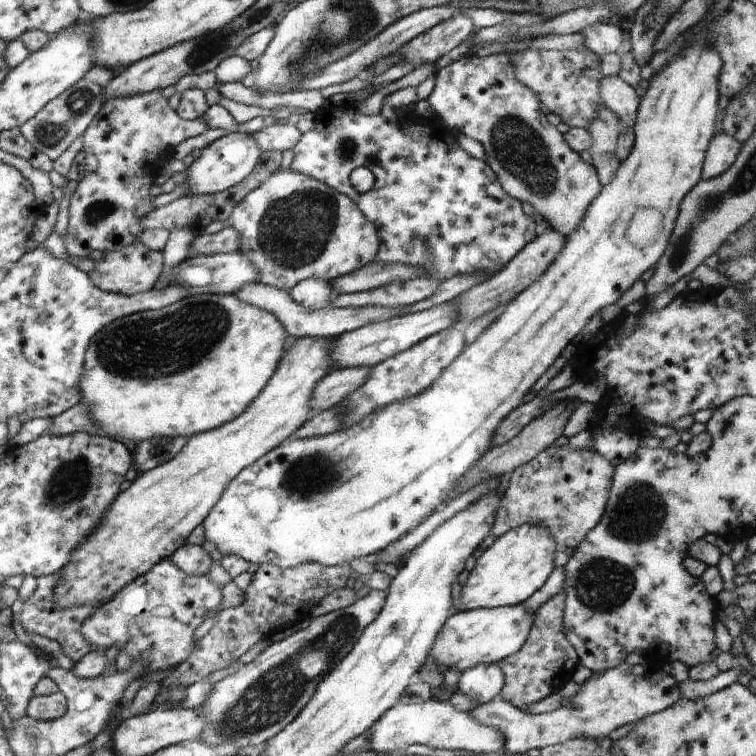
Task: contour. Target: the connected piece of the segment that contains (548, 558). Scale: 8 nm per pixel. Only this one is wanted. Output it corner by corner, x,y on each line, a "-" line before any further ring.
522,524
499,536
482,552
468,579
462,584
460,610
502,608
518,606
544,586
554,567
554,554
558,546
544,526

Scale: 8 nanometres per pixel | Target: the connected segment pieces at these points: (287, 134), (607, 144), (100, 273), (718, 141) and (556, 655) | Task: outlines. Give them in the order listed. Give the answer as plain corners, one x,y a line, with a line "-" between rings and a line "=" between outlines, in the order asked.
278,122
264,126
260,131
250,134
261,151
286,152
298,144
302,138
296,125
284,125
=
607,107
586,128
590,134
589,152
593,160
592,166
602,186
606,186
614,178
620,166
616,156
616,143
621,128
620,118
=
139,239
134,240
128,246
122,246
118,250
104,252
100,261
94,261
94,269
90,272
90,280
98,285
98,288
106,292
120,293
126,296
142,294
154,287
164,266
162,252
152,251
=
720,129
710,140
706,150
703,164
703,179
708,180
723,175
738,156
741,144
738,140
730,138
728,134
=
560,590
548,602
537,608
532,628
522,648
498,662
504,674
504,688
500,696
518,710
527,712
532,704
562,690
569,681
572,681
574,670
579,665
579,656
562,632
564,608
565,594
564,590

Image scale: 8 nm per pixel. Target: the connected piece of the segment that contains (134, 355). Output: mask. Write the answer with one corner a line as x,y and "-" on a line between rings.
197,294
161,309
147,310
114,320
113,323
106,326
106,332
102,332
102,336
98,336
98,340
94,340
94,348
90,348
90,360
86,360
86,372
90,372
90,380
86,380
86,402
82,400
82,404
88,408
92,420
98,424
98,428
102,428
101,434
122,444
128,442
128,444
138,446
144,440
156,437
176,438
176,436
181,436
189,439
191,436
208,432
234,420
248,408
252,400
267,386
272,374
276,372
288,337
286,329
273,314
258,306
244,304
233,294

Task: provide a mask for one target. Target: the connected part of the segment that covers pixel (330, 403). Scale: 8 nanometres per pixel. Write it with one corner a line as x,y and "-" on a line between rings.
370,368
329,371
329,374
326,374
319,384
316,384
312,392
310,410
319,413
340,406
342,400
350,396
350,392
358,390
358,386
366,382
368,374
370,374

